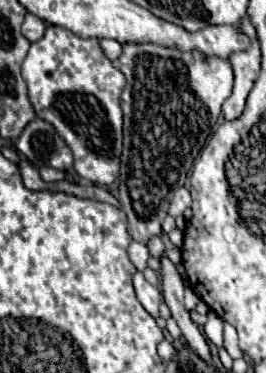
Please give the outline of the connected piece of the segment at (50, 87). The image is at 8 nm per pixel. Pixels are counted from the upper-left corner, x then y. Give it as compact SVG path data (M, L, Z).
M46 26L40 40L32 42L28 56L22 64L22 76L28 84L28 98L38 118L44 118L56 128L60 138L70 146L74 154L74 170L94 184L108 186L118 176L122 154L122 108L120 92L124 88L124 74L112 66L112 62L100 50L96 38L80 38L64 28Z

